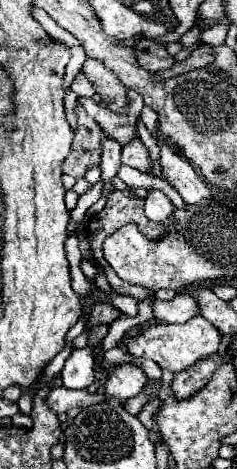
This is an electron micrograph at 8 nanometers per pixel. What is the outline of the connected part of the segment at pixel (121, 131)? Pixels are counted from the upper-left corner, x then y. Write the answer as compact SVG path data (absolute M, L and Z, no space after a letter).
M129 89L127 97L129 97L129 105L125 107L125 113L109 113L105 107L97 105L93 99L79 97L85 111L101 125L101 129L109 137L117 139L121 145L125 145L125 141L129 141L129 137L133 135L133 125L137 123L141 105L143 105L143 97L135 89Z

